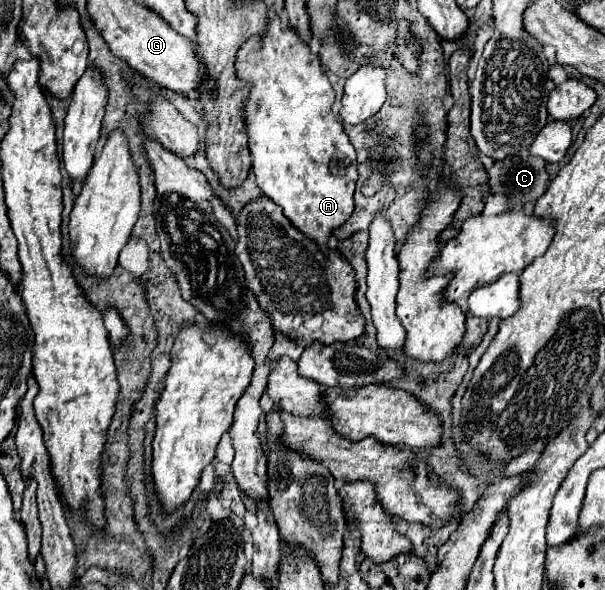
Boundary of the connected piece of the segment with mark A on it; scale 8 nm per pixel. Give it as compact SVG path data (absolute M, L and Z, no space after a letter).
M275 16L265 32L265 38L251 38L239 50L237 76L245 82L251 82L245 118L249 122L249 148L259 190L281 206L283 214L303 236L317 242L321 250L327 250L329 236L349 220L355 208L353 192L359 174L355 148L347 138L343 124L333 114L331 106L335 102L335 92L329 78L321 70L319 56L311 54L309 46L301 44L291 28L283 30L281 20Z

